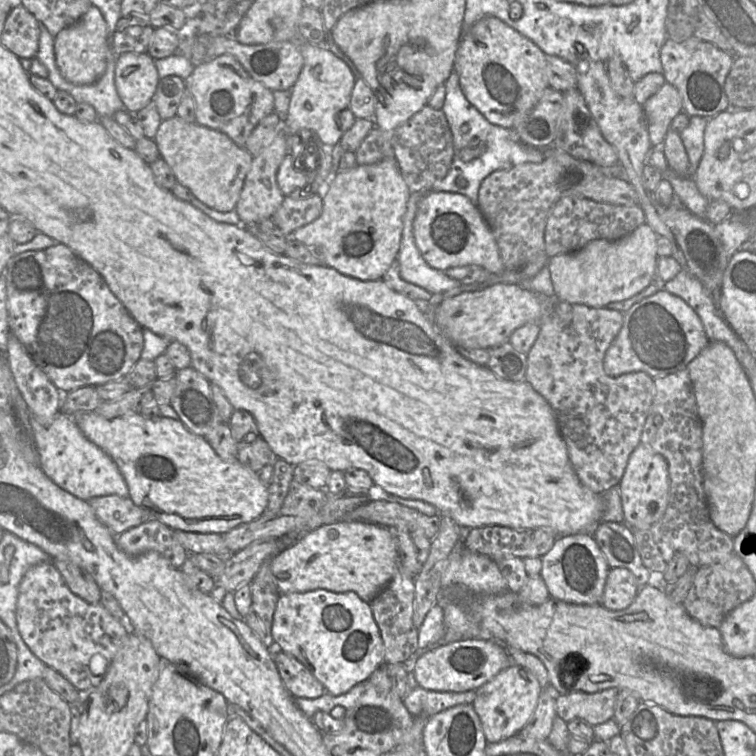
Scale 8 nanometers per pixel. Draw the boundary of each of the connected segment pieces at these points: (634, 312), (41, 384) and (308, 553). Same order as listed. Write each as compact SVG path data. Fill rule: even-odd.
M665 289L634 304L623 314L623 325L603 360L604 371L612 377L639 371L654 379L664 377L685 369L710 342L696 312Z
M10 330L6 356L30 414L40 424L50 425L59 413L59 390L33 362L25 347Z
M341 520L302 534L292 546L271 559L270 567L280 594L316 589L355 592L370 604L394 576L398 554L393 534L387 527Z

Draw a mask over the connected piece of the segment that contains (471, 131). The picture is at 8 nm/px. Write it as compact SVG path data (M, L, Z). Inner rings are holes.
M452 71L446 80L445 90L446 96L442 111L453 135L454 157L448 174L432 186L432 191L462 194L478 206L478 194L482 181L494 171L502 169L504 163L510 162L515 166L526 162L540 163L544 160L544 150L522 143L513 129L503 128L489 122L467 100L461 90L459 76L455 71ZM473 146L484 147L484 152L472 161L462 161L460 158L461 150L473 148Z

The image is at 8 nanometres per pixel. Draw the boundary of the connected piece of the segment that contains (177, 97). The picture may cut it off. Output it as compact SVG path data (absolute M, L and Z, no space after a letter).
M167 76L159 80L153 100L162 120L176 116L186 90L187 82L178 76Z

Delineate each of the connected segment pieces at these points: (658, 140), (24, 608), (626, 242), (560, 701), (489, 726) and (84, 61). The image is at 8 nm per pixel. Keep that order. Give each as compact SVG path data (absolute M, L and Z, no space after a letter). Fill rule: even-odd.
M666 82L660 90L642 105L652 147L663 145L674 117L683 111L678 90Z
M53 562L32 566L18 590L16 609L20 635L33 654L63 675L78 691L97 686L128 633L104 606L90 604L67 586Z
M645 222L621 239L594 240L578 251L550 258L548 267L556 294L554 300L590 307L606 307L610 303L623 301L638 294L654 281L658 263L657 239L656 232Z
M609 688L597 693L573 692L557 696L556 713L566 723L575 718L597 726L614 718L616 700L619 694L616 688Z
M511 664L476 691L472 706L477 713L487 743L497 743L517 735L532 717L541 694L541 686L528 669Z
M96 6L88 11L74 24L61 30L54 41L57 67L61 75L75 85L90 85L98 81L106 71L108 63L108 27Z

